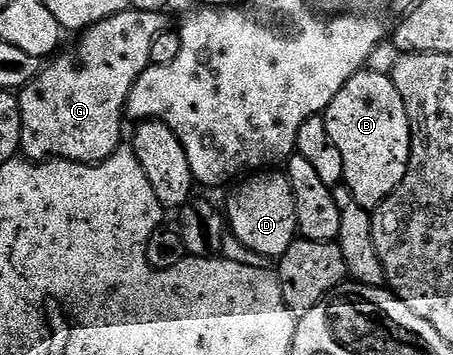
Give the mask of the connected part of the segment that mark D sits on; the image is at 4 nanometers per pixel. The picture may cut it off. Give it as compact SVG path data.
M256 171L245 176L229 195L226 208L226 225L231 236L250 251L269 259L283 257L298 237L292 188L287 176L276 172L280 171Z

